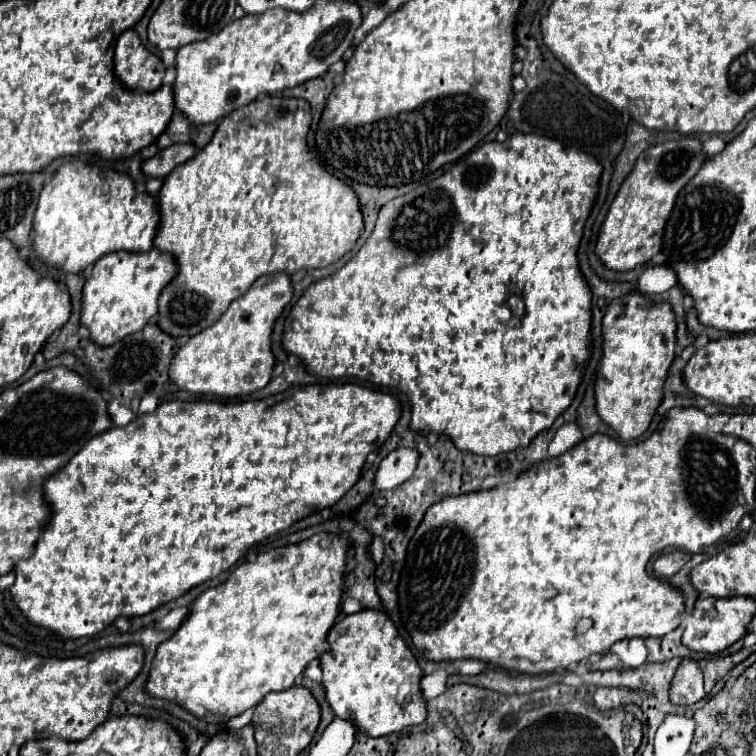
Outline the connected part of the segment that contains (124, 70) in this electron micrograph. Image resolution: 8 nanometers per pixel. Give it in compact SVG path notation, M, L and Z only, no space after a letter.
M129 29L115 43L115 75L129 89L155 91L161 87L165 65L141 43L135 29Z

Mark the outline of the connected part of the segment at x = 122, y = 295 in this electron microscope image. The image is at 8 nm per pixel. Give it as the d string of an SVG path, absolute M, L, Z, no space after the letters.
M151 249L147 253L107 253L93 265L93 275L83 287L81 323L99 345L113 345L143 329L157 313L157 299L163 285L175 277L175 257Z

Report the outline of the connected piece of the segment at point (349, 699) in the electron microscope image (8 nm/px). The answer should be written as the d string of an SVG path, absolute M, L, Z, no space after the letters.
M363 609L359 613L347 615L341 621L337 621L335 629L329 631L327 635L329 641L329 651L321 655L321 669L323 669L323 687L327 691L327 701L337 717L349 719L357 725L359 731L371 735L371 737L381 737L389 735L395 731L401 731L405 727L421 725L427 717L427 701L421 695L421 677L423 671L407 647L405 639L399 635L395 623L385 611L375 611L375 609Z

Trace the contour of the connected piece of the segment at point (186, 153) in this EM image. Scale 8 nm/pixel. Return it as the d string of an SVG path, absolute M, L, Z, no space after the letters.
M191 143L169 145L143 163L143 173L147 177L167 177L167 173L171 173L177 165L189 161L195 155L195 151L197 149Z

